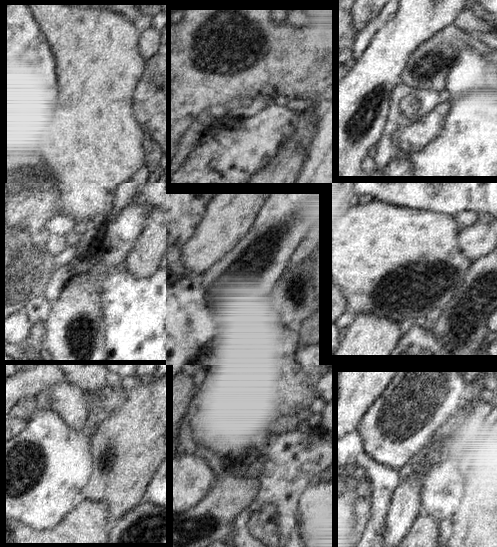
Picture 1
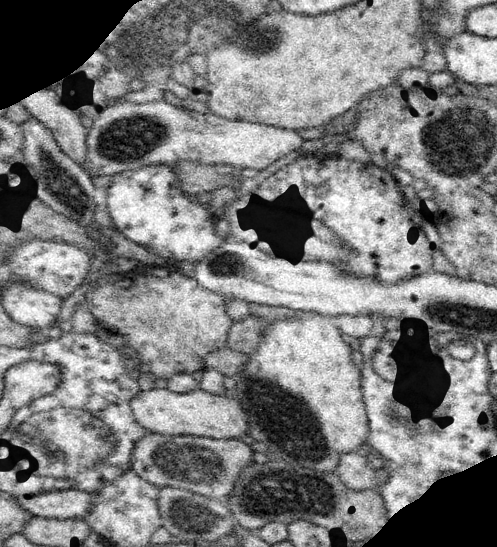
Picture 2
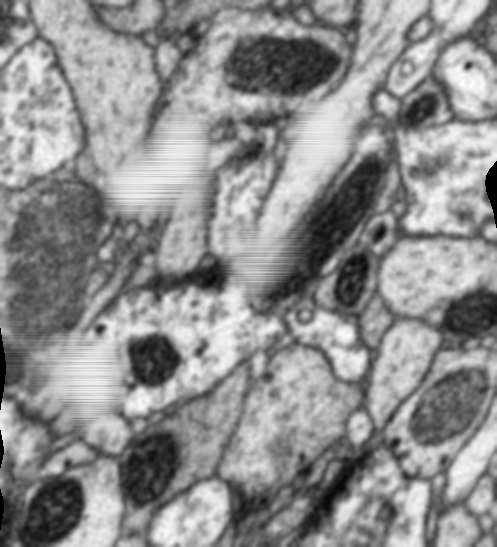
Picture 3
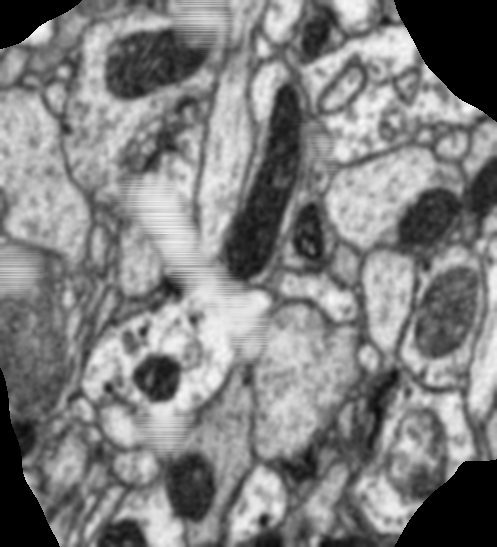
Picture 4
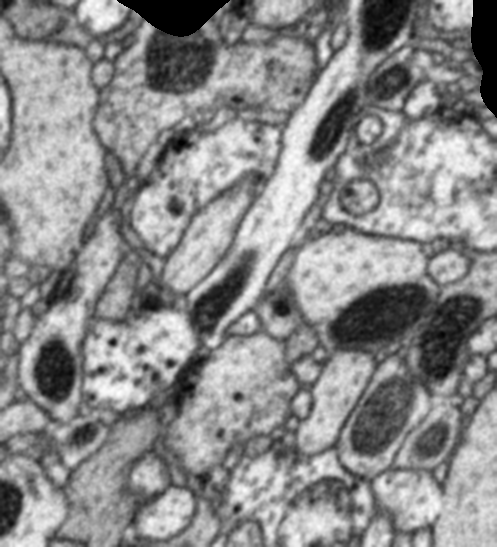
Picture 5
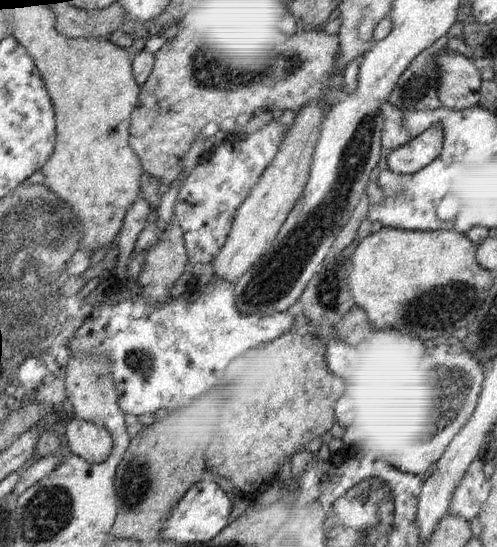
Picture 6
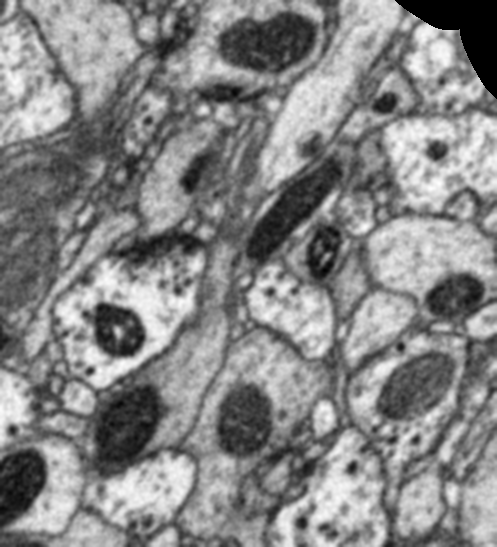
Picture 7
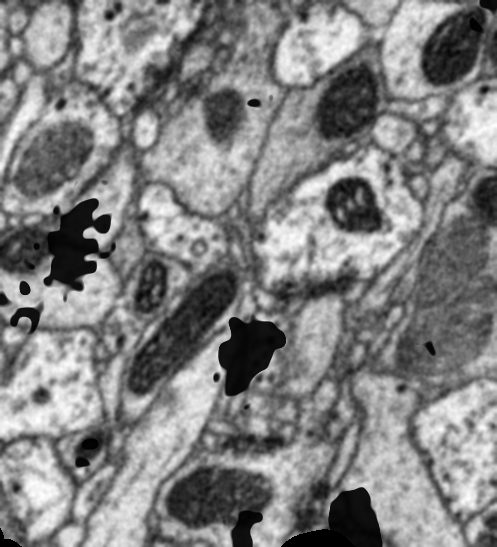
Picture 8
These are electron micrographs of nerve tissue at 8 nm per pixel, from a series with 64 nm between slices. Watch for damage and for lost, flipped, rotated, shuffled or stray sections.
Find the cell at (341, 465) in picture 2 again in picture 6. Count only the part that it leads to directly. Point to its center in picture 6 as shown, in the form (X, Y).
(494, 254)

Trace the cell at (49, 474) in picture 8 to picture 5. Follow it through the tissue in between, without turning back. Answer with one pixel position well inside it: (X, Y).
(424, 101)

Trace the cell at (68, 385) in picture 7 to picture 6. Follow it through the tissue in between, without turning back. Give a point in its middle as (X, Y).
(91, 442)

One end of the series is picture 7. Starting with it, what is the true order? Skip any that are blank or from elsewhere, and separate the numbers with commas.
7, 8, 3, 4, 6, 1, 5, 2

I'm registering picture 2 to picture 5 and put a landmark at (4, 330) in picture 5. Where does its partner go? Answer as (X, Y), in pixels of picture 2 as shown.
(140, 80)

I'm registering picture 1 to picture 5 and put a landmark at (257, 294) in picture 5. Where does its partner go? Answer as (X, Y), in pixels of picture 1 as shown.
(270, 283)

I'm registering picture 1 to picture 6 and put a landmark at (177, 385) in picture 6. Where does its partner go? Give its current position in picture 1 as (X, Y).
(160, 350)

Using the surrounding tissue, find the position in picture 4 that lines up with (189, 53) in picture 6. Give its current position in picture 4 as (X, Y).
(94, 70)

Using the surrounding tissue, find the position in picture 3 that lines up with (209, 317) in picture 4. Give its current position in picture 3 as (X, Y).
(225, 324)

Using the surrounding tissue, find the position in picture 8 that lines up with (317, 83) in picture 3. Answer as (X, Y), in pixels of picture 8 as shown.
(185, 481)

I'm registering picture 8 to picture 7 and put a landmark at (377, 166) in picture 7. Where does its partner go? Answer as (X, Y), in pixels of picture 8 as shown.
(101, 378)

